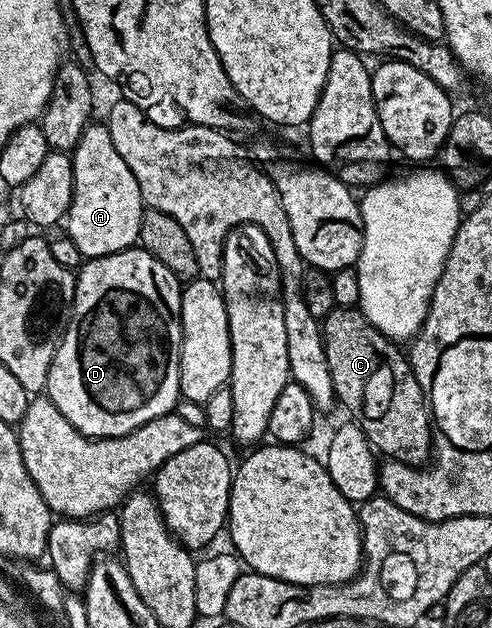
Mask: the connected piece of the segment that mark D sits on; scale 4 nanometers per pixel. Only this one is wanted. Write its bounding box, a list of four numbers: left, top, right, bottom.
[46,245,182,439]

